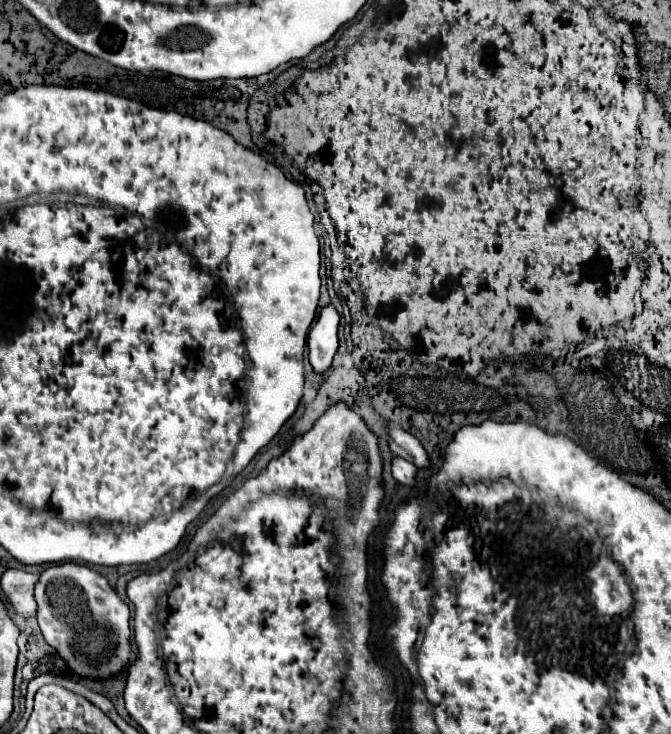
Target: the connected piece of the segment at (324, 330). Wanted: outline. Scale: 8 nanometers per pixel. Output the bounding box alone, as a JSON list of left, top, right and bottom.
[308,306,338,374]

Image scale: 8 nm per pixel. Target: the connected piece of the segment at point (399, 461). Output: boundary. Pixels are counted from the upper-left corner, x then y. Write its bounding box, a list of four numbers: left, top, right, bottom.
[392,456,416,486]

